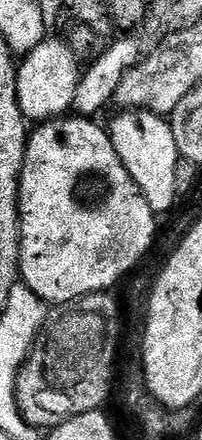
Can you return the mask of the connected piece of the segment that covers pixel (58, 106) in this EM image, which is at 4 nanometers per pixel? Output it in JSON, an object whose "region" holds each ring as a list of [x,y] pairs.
{"region":[[[60,36],[45,37],[44,42],[38,44],[38,48],[26,55],[16,72],[18,108],[25,120],[32,124],[43,124],[65,117],[71,111],[74,92],[78,92],[82,73],[79,61],[81,62],[81,59],[73,46]]]}

